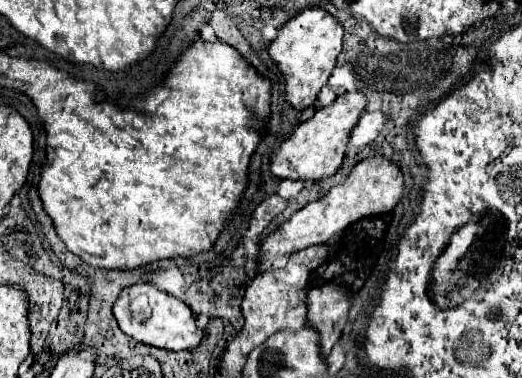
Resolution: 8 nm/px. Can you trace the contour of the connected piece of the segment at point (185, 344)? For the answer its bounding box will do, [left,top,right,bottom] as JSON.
[113,283,209,351]

